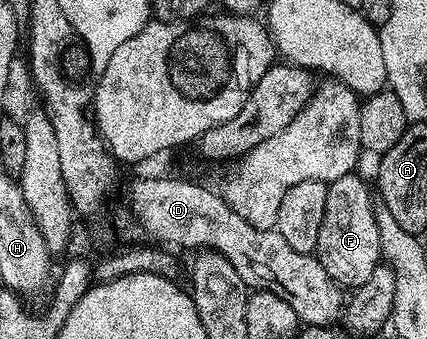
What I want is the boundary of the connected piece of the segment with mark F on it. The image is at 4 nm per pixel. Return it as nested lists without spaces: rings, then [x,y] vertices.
[[[351,172],[328,182],[327,209],[323,211],[323,227],[319,227],[315,250],[315,256],[319,263],[323,263],[327,275],[331,275],[331,279],[335,279],[338,285],[350,290],[367,283],[371,271],[375,271],[375,267],[383,261],[379,227],[375,223],[373,210],[375,197],[371,192],[370,182],[368,185],[363,178],[357,176],[356,172]]]

